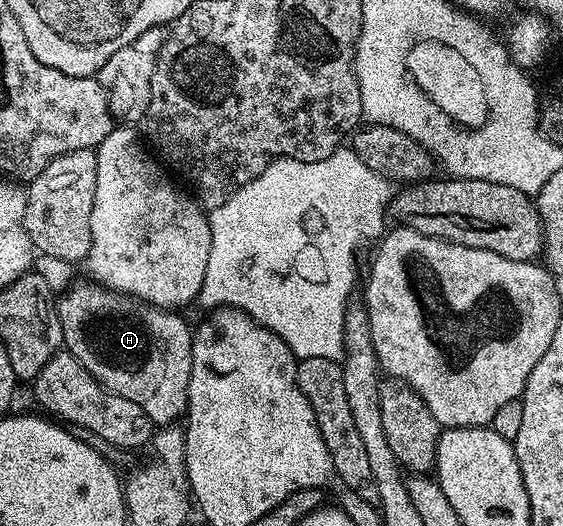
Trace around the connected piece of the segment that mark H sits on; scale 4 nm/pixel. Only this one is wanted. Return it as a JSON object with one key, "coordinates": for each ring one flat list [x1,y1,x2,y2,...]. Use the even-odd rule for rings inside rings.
{"coordinates":[[90,278,72,283,58,297,57,307,63,331,63,348,70,352,98,384,117,394,121,398,129,398,129,402,137,402,145,414,149,414,152,424,171,426,175,420,187,410,187,387,189,374,193,366,191,357,192,325,182,320,178,311,169,308,155,308,145,304,133,296,122,296,120,292,110,291,103,284,96,284]]}

